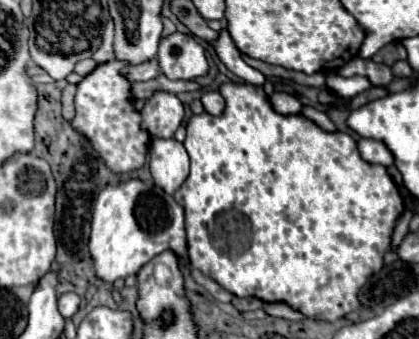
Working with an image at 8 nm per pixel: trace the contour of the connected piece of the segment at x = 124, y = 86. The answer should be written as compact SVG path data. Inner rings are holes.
M107 61L97 65L83 81L77 85L75 93L75 117L71 121L73 131L83 135L97 155L109 165L113 173L131 173L145 165L151 137L141 129L141 113L135 109L131 81L121 73L123 67L129 67L127 61Z

